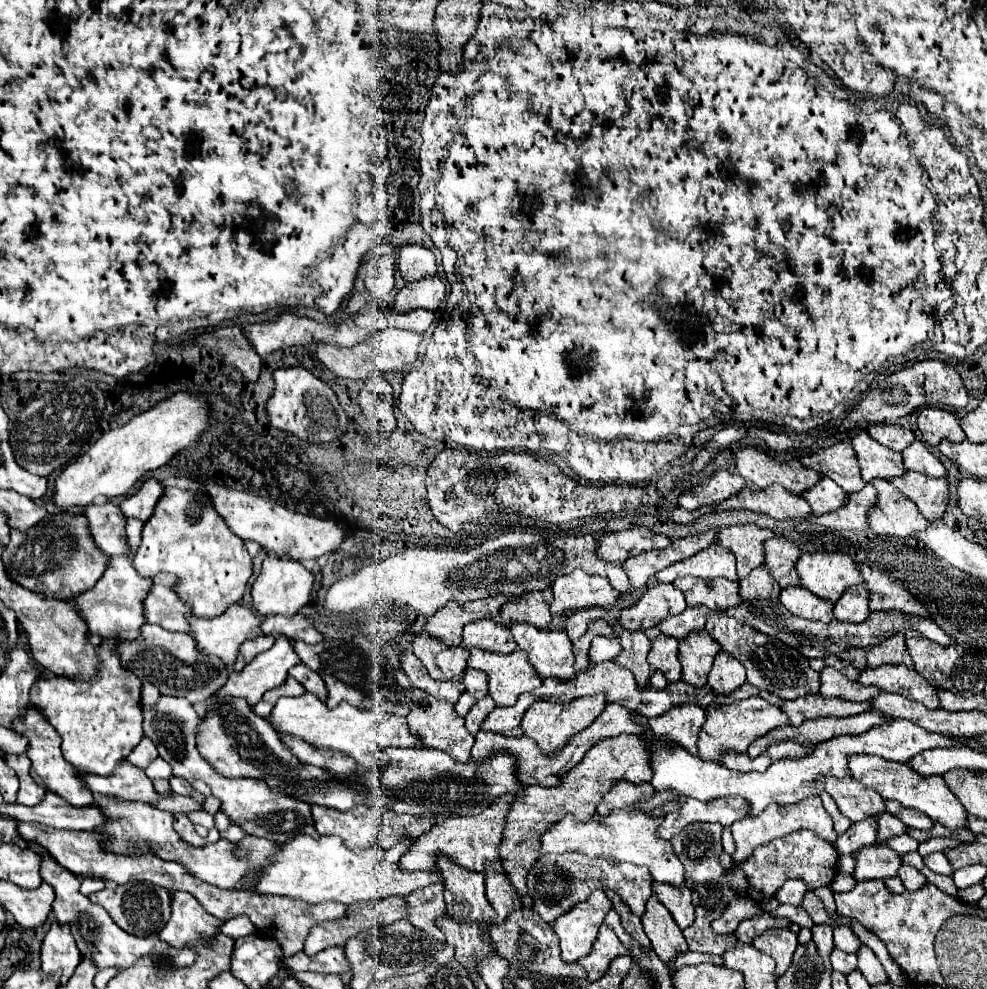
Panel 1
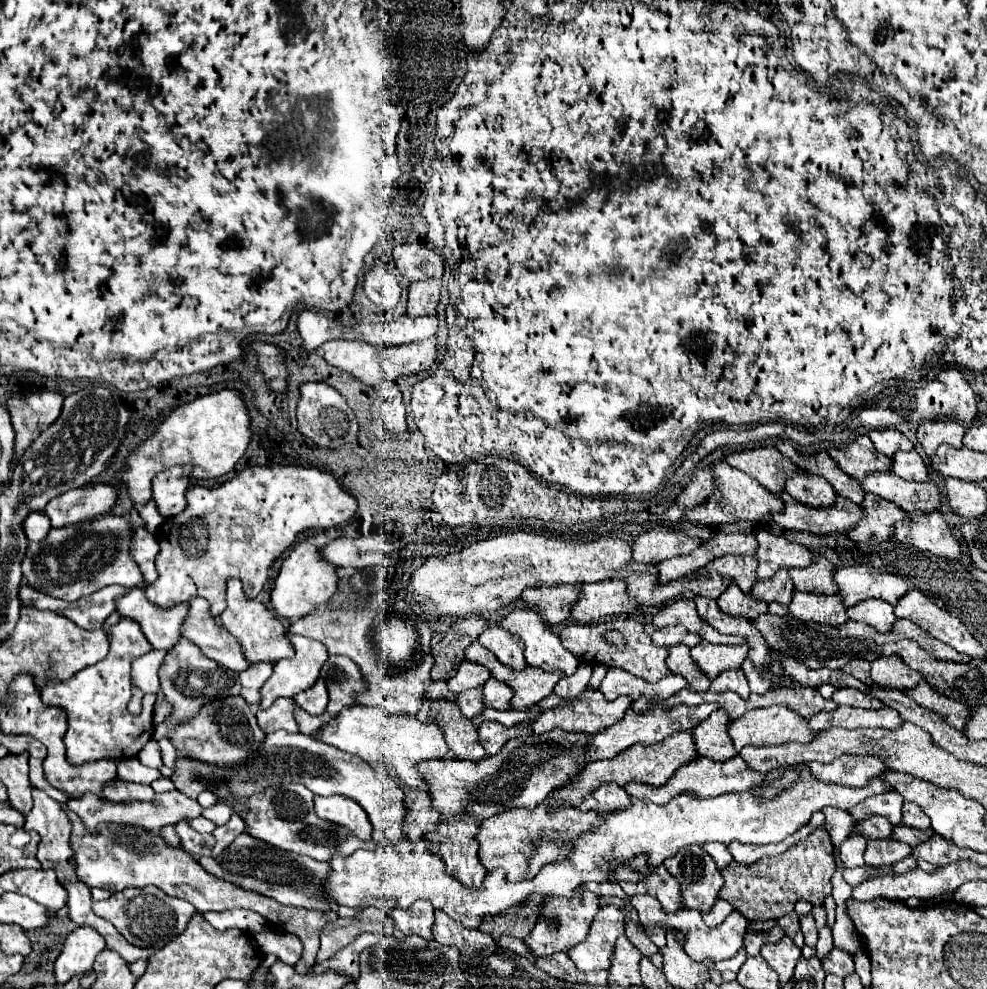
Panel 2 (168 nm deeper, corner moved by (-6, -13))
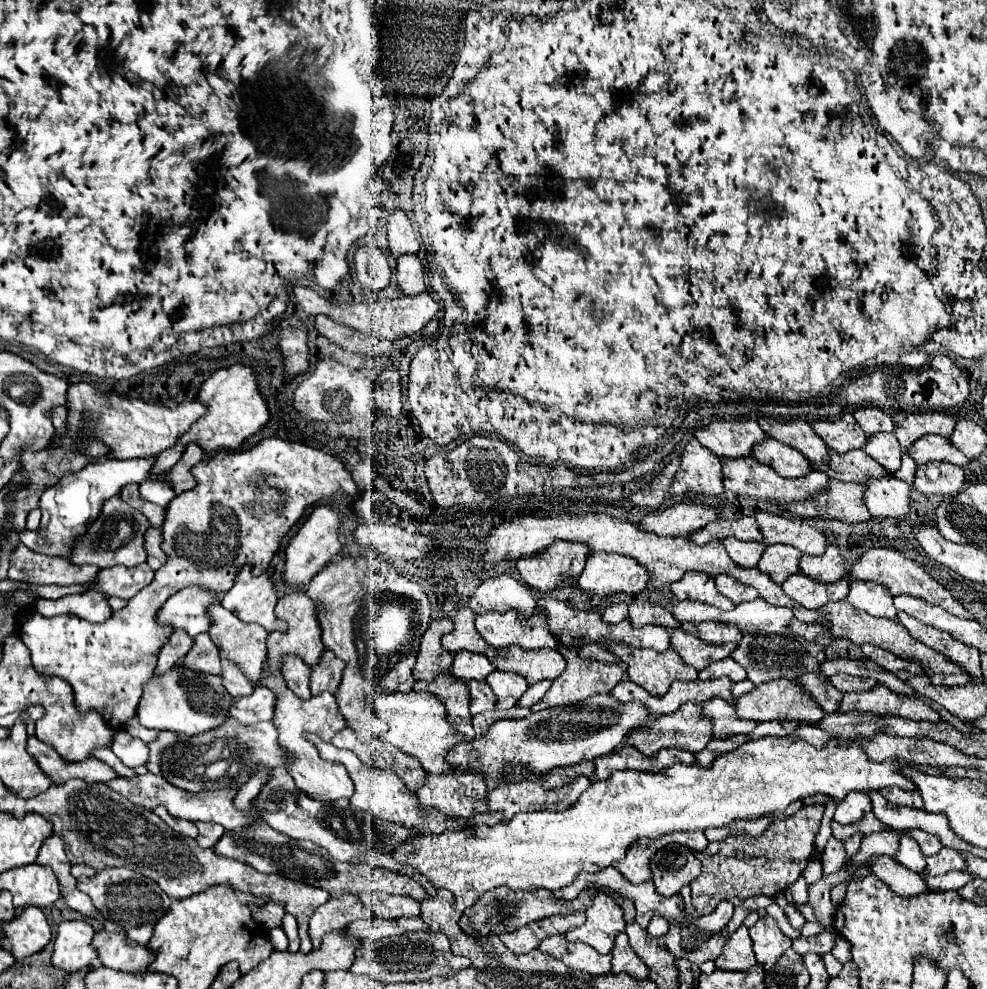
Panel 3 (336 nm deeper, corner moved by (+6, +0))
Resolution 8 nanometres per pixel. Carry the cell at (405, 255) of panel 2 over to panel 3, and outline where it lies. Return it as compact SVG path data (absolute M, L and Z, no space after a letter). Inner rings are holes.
M396 210L388 218L388 248L394 258L398 258L402 254L418 254L418 250L420 250L416 232L414 232L408 216L402 210Z

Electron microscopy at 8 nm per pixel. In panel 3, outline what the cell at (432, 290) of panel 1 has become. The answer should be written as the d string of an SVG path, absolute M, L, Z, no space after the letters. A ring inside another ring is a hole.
M406 254L406 256L400 256L396 262L398 262L396 278L398 278L400 292L406 296L416 296L424 292L426 284L424 284L424 270L422 270L420 258L414 254Z

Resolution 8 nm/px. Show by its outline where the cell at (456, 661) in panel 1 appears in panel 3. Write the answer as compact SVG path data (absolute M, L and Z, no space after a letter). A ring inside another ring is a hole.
M456 652L450 674L460 680L484 680L490 672L494 672L494 664L484 654L474 652Z

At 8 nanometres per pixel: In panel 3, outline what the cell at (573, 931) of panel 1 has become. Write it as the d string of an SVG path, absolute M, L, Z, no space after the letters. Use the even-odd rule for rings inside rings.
M604 892L594 896L592 906L586 910L586 922L580 928L566 932L570 942L590 944L600 954L610 954L616 934L624 932L622 908Z

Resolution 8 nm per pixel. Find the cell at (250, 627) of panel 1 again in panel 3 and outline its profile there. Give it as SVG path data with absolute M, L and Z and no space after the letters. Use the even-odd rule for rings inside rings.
M250 566L240 568L234 586L222 594L220 604L236 614L242 622L256 622L266 632L286 632L286 624L274 616L278 598L274 586L266 574L252 576Z

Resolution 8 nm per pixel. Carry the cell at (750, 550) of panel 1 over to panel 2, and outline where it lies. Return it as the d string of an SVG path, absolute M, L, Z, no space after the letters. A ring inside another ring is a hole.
M758 529L756 531L756 539L758 539L756 557L760 561L760 565L758 565L758 577L760 579L772 577L782 567L808 567L808 565L812 565L812 551L808 547L800 545L800 543L792 543L782 535L772 535L766 529Z

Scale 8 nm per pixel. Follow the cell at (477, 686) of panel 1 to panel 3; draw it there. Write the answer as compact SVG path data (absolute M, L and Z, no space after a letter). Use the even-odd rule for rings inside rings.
M494 670L490 676L486 676L486 682L492 686L492 692L496 694L496 710L508 710L516 704L516 700L526 692L528 684L520 674L514 672L498 672Z

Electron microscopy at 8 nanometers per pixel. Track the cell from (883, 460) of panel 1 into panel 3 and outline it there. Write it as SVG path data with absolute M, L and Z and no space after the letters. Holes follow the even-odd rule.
M844 414L836 420L816 420L812 422L812 428L824 444L838 454L864 448L866 444L866 434L860 430L852 414Z

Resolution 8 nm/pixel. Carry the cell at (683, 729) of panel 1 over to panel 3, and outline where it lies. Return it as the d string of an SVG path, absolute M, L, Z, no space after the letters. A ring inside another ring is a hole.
M720 698L706 700L704 704L700 704L700 708L702 708L702 716L708 718L712 724L714 740L724 740L732 734L752 734L752 730L756 726L756 722L752 722L752 720L738 718L734 706Z

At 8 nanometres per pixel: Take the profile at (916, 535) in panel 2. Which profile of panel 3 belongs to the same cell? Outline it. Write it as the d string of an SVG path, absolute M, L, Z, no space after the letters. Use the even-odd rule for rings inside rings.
M868 480L864 502L874 518L904 518L910 512L910 486L900 480Z

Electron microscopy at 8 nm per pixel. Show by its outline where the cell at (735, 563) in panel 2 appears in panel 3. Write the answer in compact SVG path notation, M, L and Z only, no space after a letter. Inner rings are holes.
M724 538L722 546L726 548L728 556L740 564L742 568L752 568L758 564L762 552L764 552L764 544L762 542L740 542L736 538Z

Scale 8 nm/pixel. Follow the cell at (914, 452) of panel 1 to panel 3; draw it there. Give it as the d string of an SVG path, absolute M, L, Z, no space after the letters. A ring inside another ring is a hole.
M874 434L868 438L864 452L870 454L878 464L882 464L886 470L896 472L900 468L900 458L902 458L902 448L896 440L894 434Z

